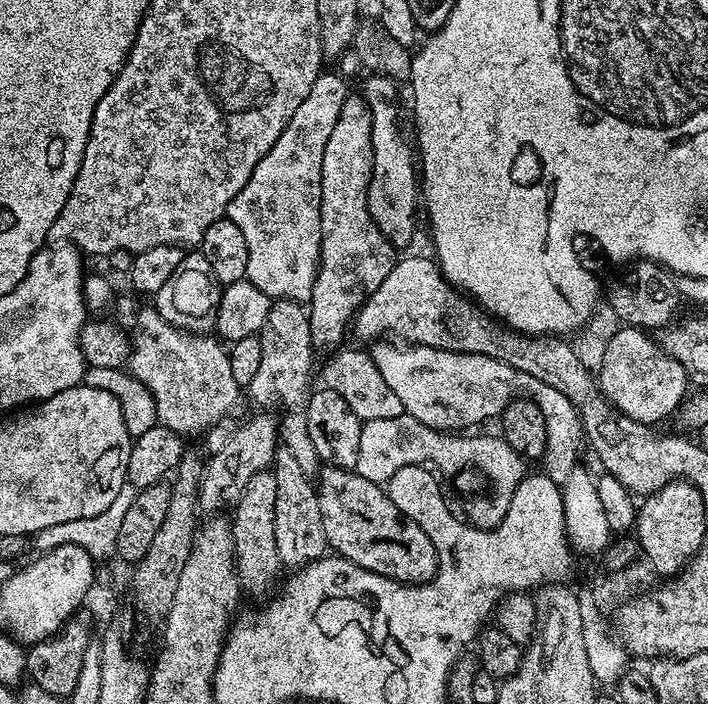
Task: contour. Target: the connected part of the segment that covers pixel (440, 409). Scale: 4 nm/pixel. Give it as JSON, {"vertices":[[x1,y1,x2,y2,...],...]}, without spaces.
{"vertices":[[378,342,371,347,370,355,390,390,402,400,405,413,439,431,466,430,492,416,499,417,514,400,533,400,540,407,548,439,542,457,543,471,563,486,568,475,578,467,580,444,582,448,586,440,582,418,570,398,549,383,487,355,457,353,424,344,403,346]]}

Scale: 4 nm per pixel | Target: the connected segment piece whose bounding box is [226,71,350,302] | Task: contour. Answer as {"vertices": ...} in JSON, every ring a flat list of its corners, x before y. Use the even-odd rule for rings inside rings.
{"vertices":[[325,71,314,82,310,94,306,94,306,102,294,110,294,118,282,130,278,142,270,146,270,150,254,166,246,186,238,190,238,194,230,202,226,213,227,219,242,230,246,238,246,278,262,294,271,296,273,301,299,300,307,302,312,299,312,287,316,271,320,268,320,171,322,170,322,154,326,142,330,138,330,130,338,122,338,114,342,110,344,100,350,95,345,77,335,71]]}

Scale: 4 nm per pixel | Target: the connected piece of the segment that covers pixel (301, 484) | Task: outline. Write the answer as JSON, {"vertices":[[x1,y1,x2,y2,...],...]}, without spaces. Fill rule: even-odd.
{"vertices":[[281,447,278,452,278,498,274,498,274,538,276,539,276,552,280,556,281,565,295,570,304,565,321,560,329,551,326,530,322,530,322,510,320,498,316,495,316,484,298,466,290,450]]}

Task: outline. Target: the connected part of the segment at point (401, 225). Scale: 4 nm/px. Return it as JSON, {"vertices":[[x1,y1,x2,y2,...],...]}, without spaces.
{"vertices":[[372,74,367,77,362,95,372,110,372,185,368,187,368,209,378,230,400,250,412,240,416,232,416,208,418,212,418,164,413,149,400,133,400,112,396,109,397,81,391,76]]}

